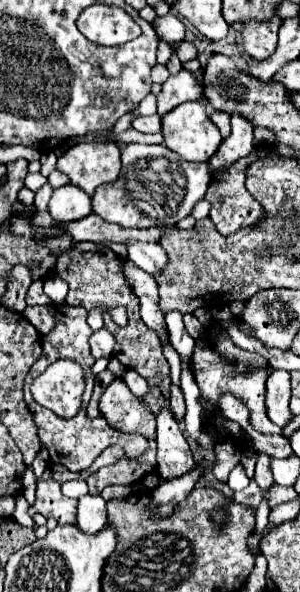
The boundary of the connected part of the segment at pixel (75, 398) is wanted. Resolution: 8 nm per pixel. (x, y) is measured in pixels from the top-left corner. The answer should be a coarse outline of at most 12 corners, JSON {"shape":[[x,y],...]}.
{"shape":[[57,359],[31,385],[33,399],[59,417],[81,407],[85,373]]}

